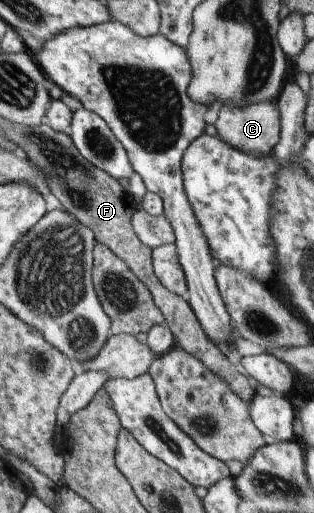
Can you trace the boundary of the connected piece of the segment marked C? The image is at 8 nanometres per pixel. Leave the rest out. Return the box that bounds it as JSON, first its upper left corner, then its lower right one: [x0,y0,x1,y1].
[214,99,279,154]

